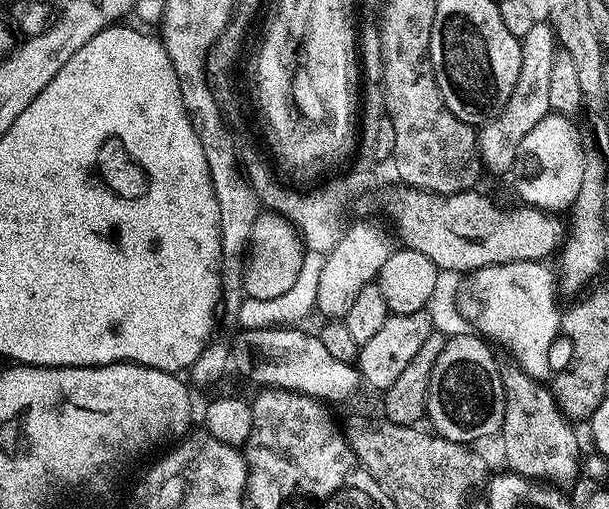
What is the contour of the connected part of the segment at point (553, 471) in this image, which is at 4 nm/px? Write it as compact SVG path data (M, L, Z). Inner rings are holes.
M511 359L500 364L499 374L501 387L505 387L505 419L501 438L506 468L523 477L544 479L549 483L571 481L575 476L578 478L581 473L579 441L566 421L568 418L554 392L544 382L533 379Z

